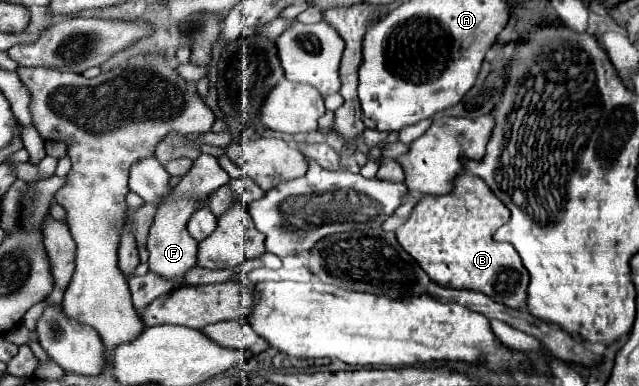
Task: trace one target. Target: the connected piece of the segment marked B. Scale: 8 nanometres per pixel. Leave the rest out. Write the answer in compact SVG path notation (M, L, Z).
M461 172L455 176L449 194L421 196L411 216L395 230L395 236L403 250L417 260L433 282L449 288L483 292L509 308L525 308L529 274L511 244L493 240L495 230L507 220L507 206L489 186L479 176Z

